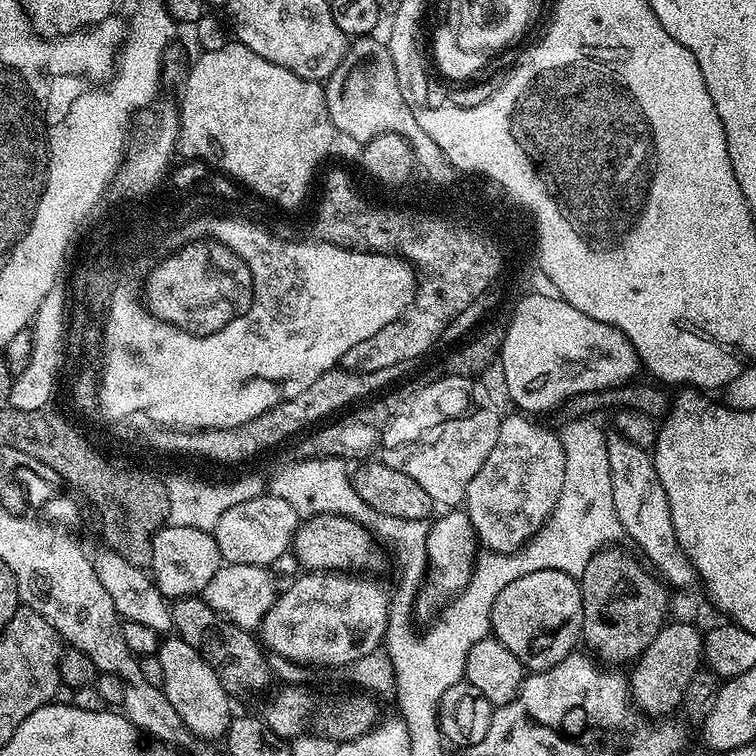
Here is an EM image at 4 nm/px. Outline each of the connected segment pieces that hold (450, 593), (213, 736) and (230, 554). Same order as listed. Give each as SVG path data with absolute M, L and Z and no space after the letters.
M448 510L445 516L437 515L429 526L425 550L428 552L428 570L423 587L416 597L415 613L421 617L435 617L449 602L463 591L471 580L474 561L477 559L478 541L476 531L470 522L467 511Z
M179 638L161 639L158 653L162 662L163 690L182 722L200 740L216 742L227 736L234 715L230 693L222 686L218 674L204 661L202 654L190 642Z
M265 494L258 498L250 498L250 502L238 502L238 506L230 506L222 518L218 518L218 526L214 530L220 558L224 564L263 564L272 566L275 560L280 560L284 555L289 555L296 539L296 529L300 527L302 517L295 512L289 503L284 502L271 494Z

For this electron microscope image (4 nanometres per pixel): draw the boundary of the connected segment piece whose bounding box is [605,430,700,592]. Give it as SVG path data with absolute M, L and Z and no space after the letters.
M615 430L607 431L605 440L610 465L611 493L623 533L629 535L646 554L656 566L655 571L669 587L677 591L695 591L700 584L699 576L689 556L677 542L673 519L669 516L669 499L666 498L666 492L658 478L651 453L629 442Z

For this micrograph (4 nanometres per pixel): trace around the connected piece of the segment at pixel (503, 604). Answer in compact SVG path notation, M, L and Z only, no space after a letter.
M534 570L534 574L522 574L522 578L514 578L514 582L505 584L502 594L498 594L498 598L494 598L494 602L492 603L491 635L495 636L498 642L502 642L502 646L506 646L506 650L510 650L510 654L514 654L514 658L521 660L525 669L532 672L547 672L548 669L558 666L558 662L562 662L570 653L577 651L578 645L582 640L583 631L584 607L582 606L580 581L577 577L570 574L562 574L562 570Z

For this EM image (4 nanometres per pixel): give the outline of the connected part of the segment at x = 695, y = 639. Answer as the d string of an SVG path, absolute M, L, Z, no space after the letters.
M665 623L658 638L646 646L630 670L630 687L635 707L649 718L668 718L684 700L696 671L704 659L704 632L694 624Z

